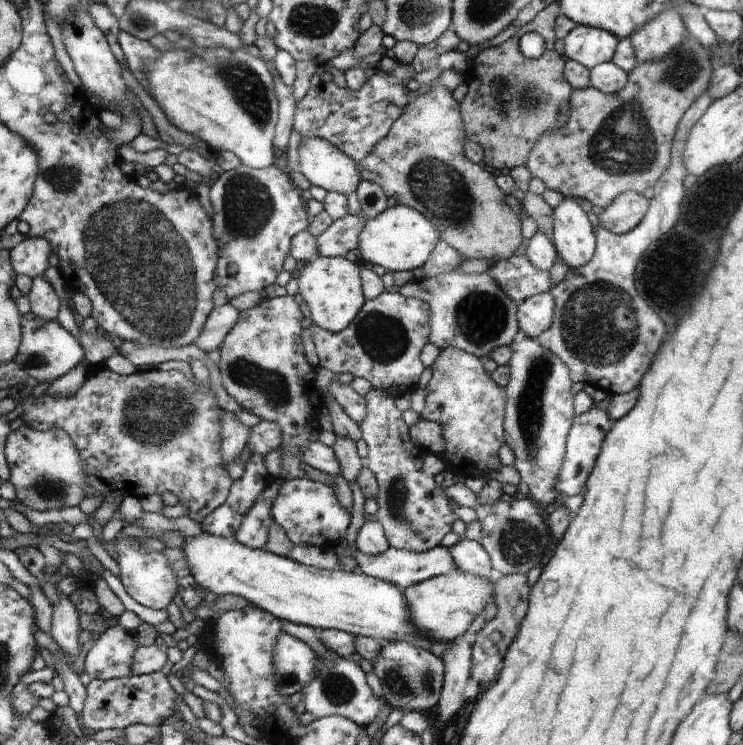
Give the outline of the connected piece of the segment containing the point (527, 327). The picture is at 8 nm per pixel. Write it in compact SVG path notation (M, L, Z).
M550 291L534 295L521 302L517 309L520 332L538 339L542 332L546 332L550 328L554 308L554 298Z

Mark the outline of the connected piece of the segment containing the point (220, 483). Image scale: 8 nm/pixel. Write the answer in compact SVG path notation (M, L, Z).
M98 363L97 365L91 365L90 372L88 374L88 380L86 384L82 386L82 390L70 398L64 398L64 396L58 396L58 398L52 398L49 393L43 396L30 396L23 402L19 402L17 414L25 421L26 425L30 425L34 430L49 431L50 429L64 429L74 439L84 462L86 462L86 470L89 474L97 476L101 480L105 481L112 487L112 491L121 491L123 494L137 495L139 499L142 497L150 497L154 494L161 495L164 492L172 492L179 503L187 509L186 516L189 516L194 522L202 524L202 520L212 514L219 506L222 506L229 498L229 493L232 491L233 480L228 474L228 468L226 462L222 462L222 418L220 418L220 410L222 408L218 404L218 398L212 388L212 382L207 380L201 383L194 374L186 376L178 370L164 371L158 368L144 369L143 371L137 371L135 374L121 375L118 374L106 366L104 363Z

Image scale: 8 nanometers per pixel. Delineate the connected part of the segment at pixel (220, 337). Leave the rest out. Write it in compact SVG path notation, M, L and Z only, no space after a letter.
M230 303L214 307L213 314L210 314L209 320L205 322L205 328L195 345L200 350L215 355L238 323L238 318L240 318L239 311Z

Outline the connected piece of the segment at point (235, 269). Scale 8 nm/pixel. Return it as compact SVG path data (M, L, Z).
M241 164L235 169L219 174L218 179L210 186L210 204L214 208L213 236L217 239L218 250L221 251L216 276L218 288L232 300L245 292L261 292L266 286L274 284L276 276L284 266L284 260L290 254L290 240L308 226L304 202L294 190L290 178L274 166L253 169Z

